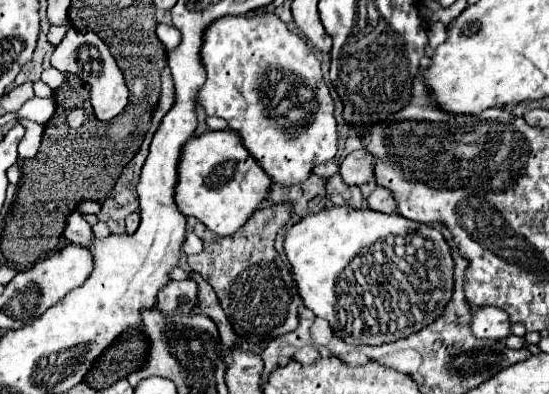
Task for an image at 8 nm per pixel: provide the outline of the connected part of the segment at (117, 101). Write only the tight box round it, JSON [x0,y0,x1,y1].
[51,28,129,120]

